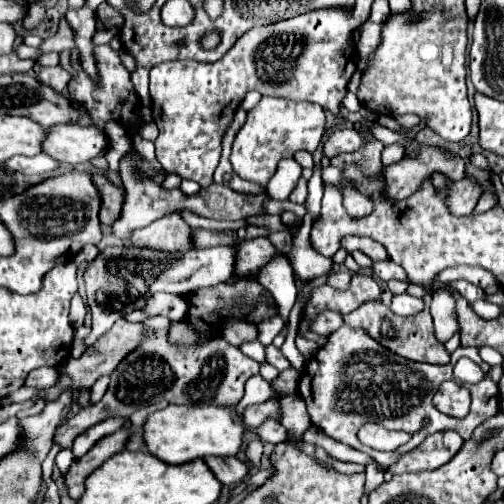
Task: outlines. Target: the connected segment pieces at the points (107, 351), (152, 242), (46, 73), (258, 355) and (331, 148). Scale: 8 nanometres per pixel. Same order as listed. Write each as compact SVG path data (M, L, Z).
M124 318L122 320L116 320L114 326L102 334L96 344L92 344L78 360L74 358L68 358L62 366L60 366L60 374L68 374L72 380L74 380L74 386L76 388L84 388L84 386L92 386L100 376L104 374L112 374L114 368L120 364L120 360L132 352L134 348L138 348L140 340L142 340L142 330L144 330L144 324L132 324L132 322L126 322Z
M178 212L168 214L142 230L134 230L130 238L126 238L124 246L130 248L162 248L162 252L174 250L190 250L190 232L194 232Z
M56 66L56 68L42 68L42 72L38 74L38 80L48 84L50 88L54 88L56 92L64 92L68 82L70 82L70 72Z
M246 342L240 346L240 350L250 356L252 360L256 360L258 364L266 364L266 356L264 356L264 346L260 342Z
M338 128L324 144L324 154L328 158L334 158L342 152L356 152L360 146L364 146L364 138L360 136L360 132L350 130L350 128Z

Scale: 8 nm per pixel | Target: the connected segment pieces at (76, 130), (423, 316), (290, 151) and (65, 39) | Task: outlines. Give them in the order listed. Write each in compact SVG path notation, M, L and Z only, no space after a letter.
M60 124L48 130L44 148L44 152L56 158L58 162L84 164L92 158L106 154L108 136L96 126Z
M366 302L360 308L356 308L354 312L346 314L344 316L344 324L352 326L352 328L366 330L366 334L372 336L374 340L378 340L384 348L390 348L394 354L404 356L408 360L430 362L430 364L448 364L448 360L450 360L450 354L448 354L448 358L438 358L438 352L446 352L446 348L434 336L434 324L432 324L432 316L430 316L428 304L426 304L426 308L418 316L402 318L402 316L396 316L382 302Z
M262 96L258 106L248 112L244 126L238 130L234 138L230 164L240 178L266 188L280 160L294 158L298 150L306 150L312 154L318 148L324 136L324 126L326 126L326 116L322 106L318 104Z
M62 18L62 20L60 20L58 34L54 34L52 38L48 38L46 42L43 42L39 47L40 52L45 54L52 52L52 50L56 50L56 52L62 52L62 50L72 50L72 48L74 48L74 42L72 42L72 32L70 32L70 30L66 30L66 28L68 28L68 24L66 24L66 20Z

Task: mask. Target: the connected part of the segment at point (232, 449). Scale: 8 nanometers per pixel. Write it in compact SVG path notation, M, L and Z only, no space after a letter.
M166 406L148 416L144 440L148 450L166 464L186 464L206 456L236 456L244 444L246 426L234 408L224 406Z

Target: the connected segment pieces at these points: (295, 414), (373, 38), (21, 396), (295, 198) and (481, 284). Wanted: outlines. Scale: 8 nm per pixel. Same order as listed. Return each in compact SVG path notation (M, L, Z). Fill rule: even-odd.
M298 394L284 396L282 404L282 424L294 436L302 436L310 428L310 416L306 412L306 404Z
M366 22L366 24L360 28L360 42L358 42L358 56L360 56L358 70L360 70L360 72L364 72L366 66L370 64L370 56L376 52L376 48L378 48L378 44L380 44L382 28L384 28L384 22L382 22L382 24Z
M22 386L20 390L16 390L16 392L12 392L10 396L6 396L4 400L2 400L2 404L6 404L8 400L12 400L12 402L18 402L18 400L28 400L28 398L32 398L36 394L36 390L34 388L26 388L26 386Z
M300 178L298 186L296 186L296 188L292 190L292 194L290 194L290 200L292 200L292 202L296 202L296 204L304 204L306 196L308 196L308 188L306 188L306 178Z
M456 266L456 268L446 268L442 270L434 282L442 282L442 284L450 284L454 280L468 280L472 284L476 284L478 288L482 288L488 294L494 294L500 290L498 280L484 268L476 268L476 266Z

